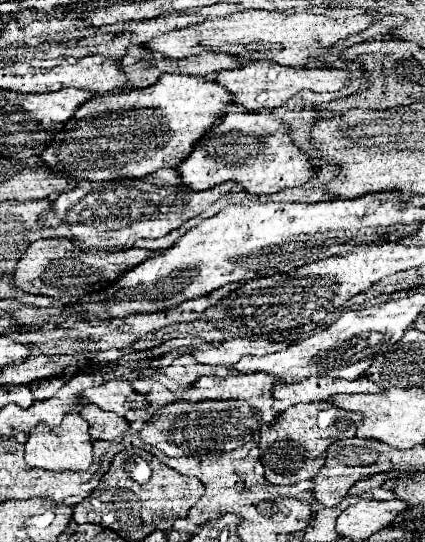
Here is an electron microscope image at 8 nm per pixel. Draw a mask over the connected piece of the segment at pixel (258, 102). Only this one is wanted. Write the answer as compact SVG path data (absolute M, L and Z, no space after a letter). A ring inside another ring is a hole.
M248 62L244 68L238 70L222 70L216 74L218 84L228 88L232 92L238 106L244 110L256 112L262 108L278 108L284 102L288 102L292 96L296 96L300 90L312 90L312 92L338 92L350 82L348 70L330 70L330 68L288 68L274 62Z

